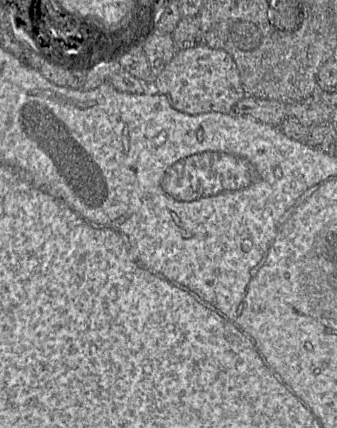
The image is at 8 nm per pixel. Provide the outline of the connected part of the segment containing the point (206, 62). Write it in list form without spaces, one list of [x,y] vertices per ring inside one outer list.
[[[205,43],[178,49],[172,60],[154,78],[151,90],[166,96],[173,108],[189,115],[208,112],[231,113],[246,94],[232,56]]]

